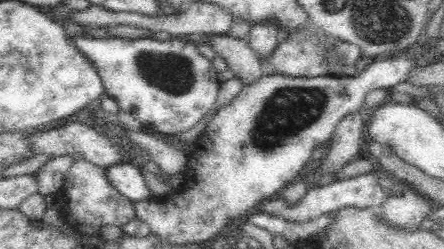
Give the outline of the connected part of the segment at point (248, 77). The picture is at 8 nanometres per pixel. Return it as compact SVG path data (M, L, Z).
M204 31L206 41L210 43L216 58L220 58L226 69L234 74L235 81L244 88L258 85L263 73L261 61L252 52L246 38L232 38L228 33L210 33Z

